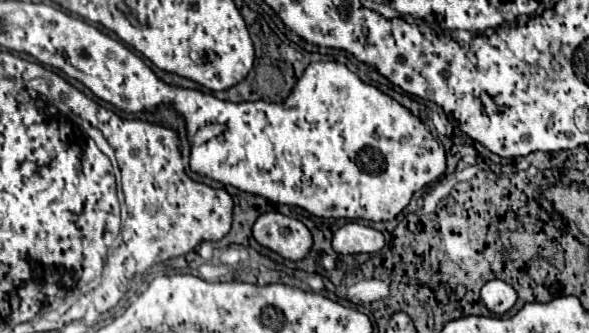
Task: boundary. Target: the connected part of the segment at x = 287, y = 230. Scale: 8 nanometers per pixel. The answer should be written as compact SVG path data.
M275 210L263 212L253 224L253 238L263 246L273 250L285 260L303 260L311 246L313 238L307 226L295 218L283 216Z

